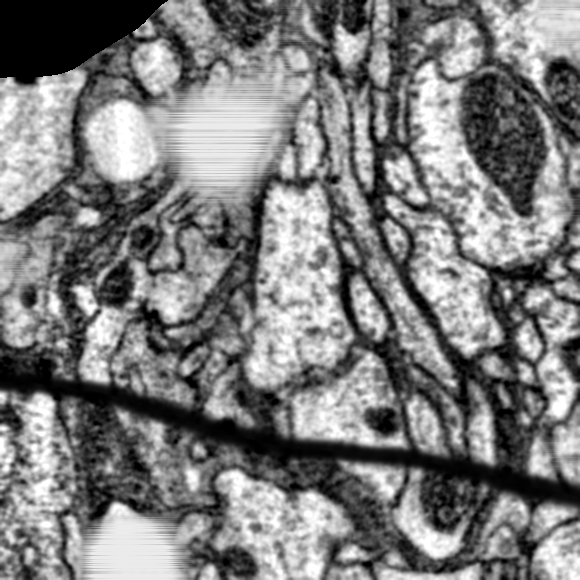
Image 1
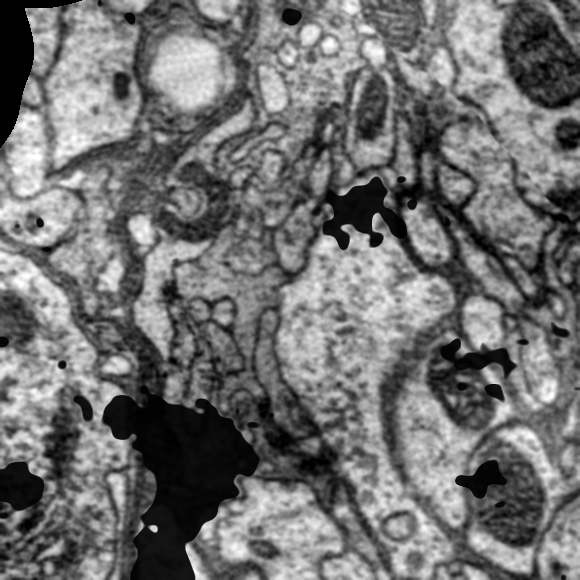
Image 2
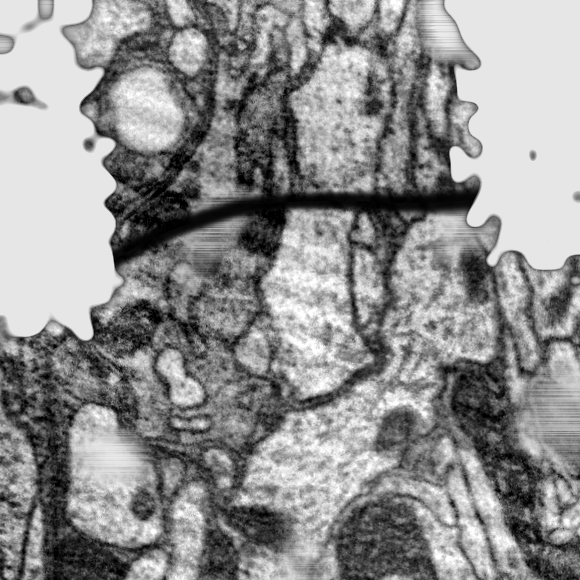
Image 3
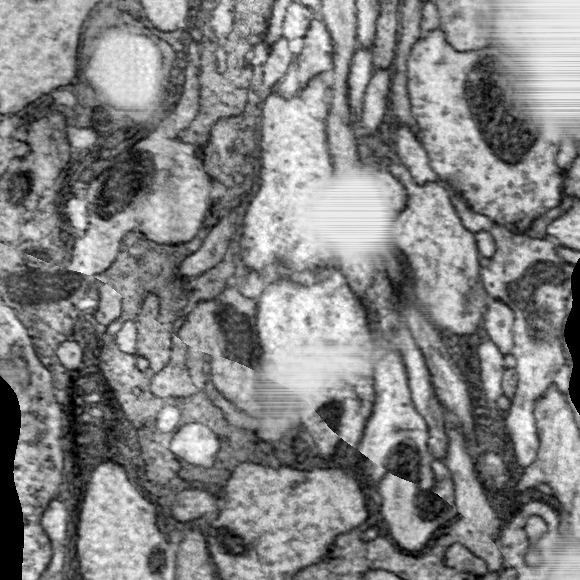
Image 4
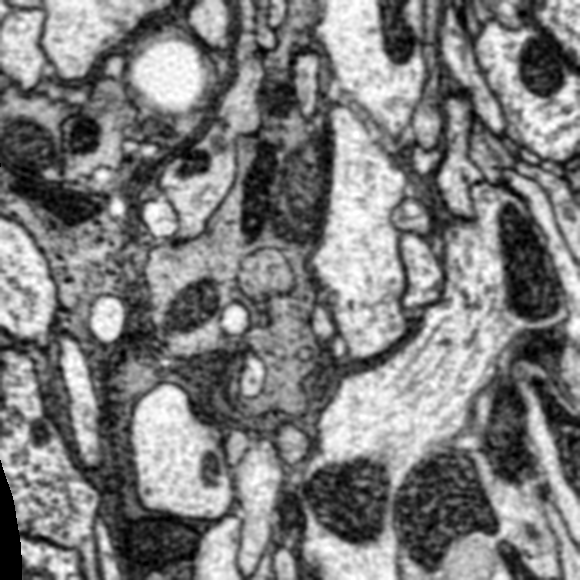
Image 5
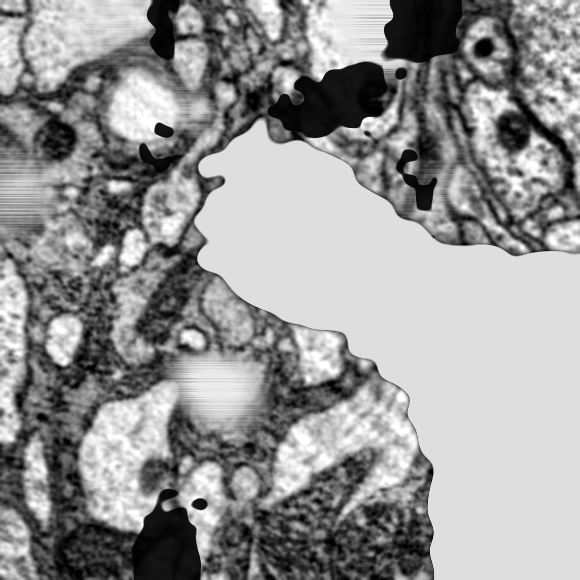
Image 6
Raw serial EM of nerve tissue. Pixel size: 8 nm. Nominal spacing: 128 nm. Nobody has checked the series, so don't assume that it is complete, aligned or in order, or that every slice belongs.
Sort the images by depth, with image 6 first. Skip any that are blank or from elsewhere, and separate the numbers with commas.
6, 5, 3, 4, 1, 2

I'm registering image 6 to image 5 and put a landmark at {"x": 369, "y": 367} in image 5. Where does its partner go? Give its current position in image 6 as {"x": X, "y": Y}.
{"x": 317, "y": 409}

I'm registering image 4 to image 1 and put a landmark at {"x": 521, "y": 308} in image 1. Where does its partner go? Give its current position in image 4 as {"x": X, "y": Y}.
{"x": 504, "y": 270}

